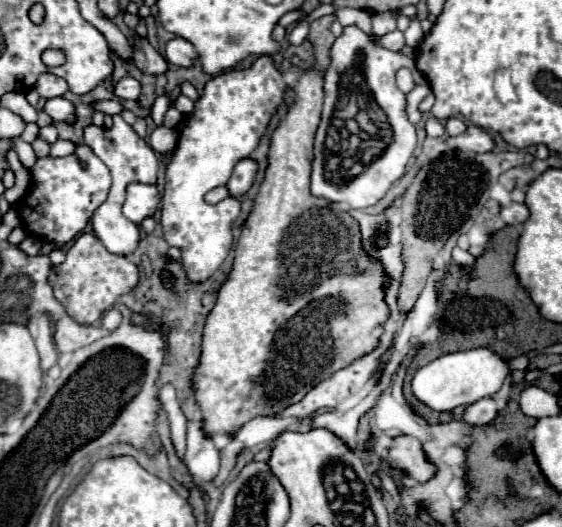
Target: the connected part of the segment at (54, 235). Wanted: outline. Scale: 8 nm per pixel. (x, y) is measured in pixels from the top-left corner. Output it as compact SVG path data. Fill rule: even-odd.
M86 145L76 147L76 153L68 157L38 159L34 165L32 197L22 199L20 217L30 233L42 237L40 253L50 253L54 247L64 247L64 243L74 239L86 227L94 209L106 201L108 189L108 167ZM80 161L86 163L86 169L80 167Z

